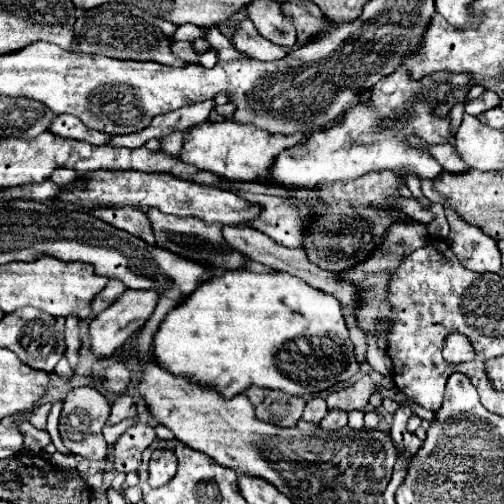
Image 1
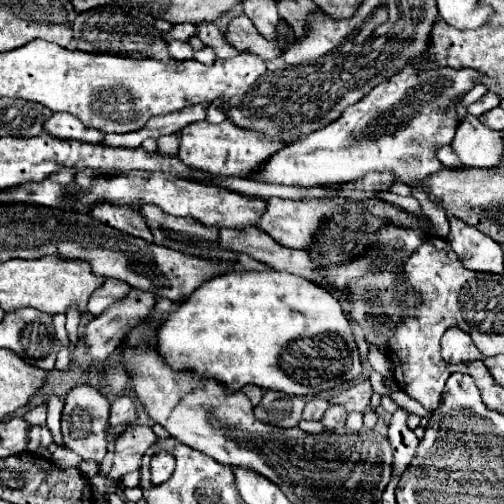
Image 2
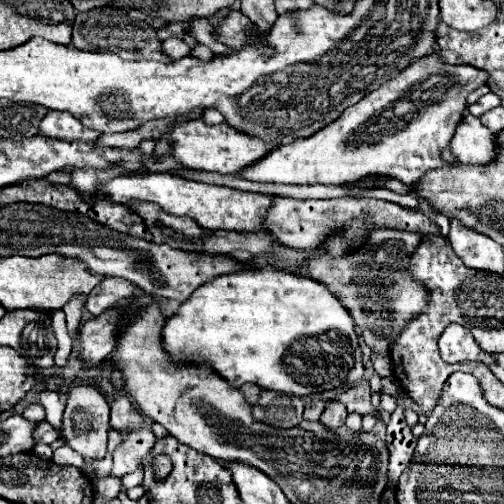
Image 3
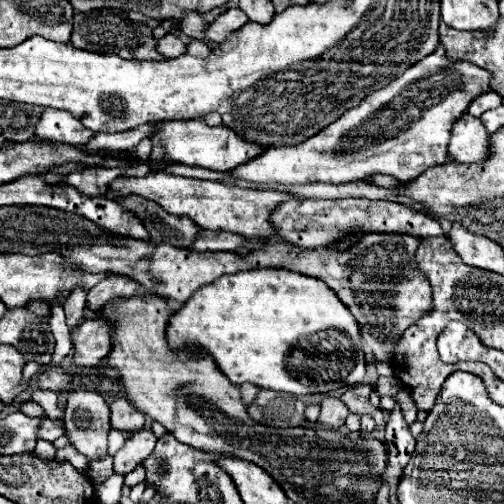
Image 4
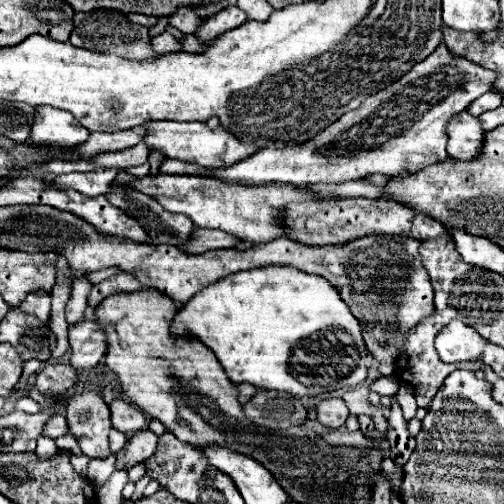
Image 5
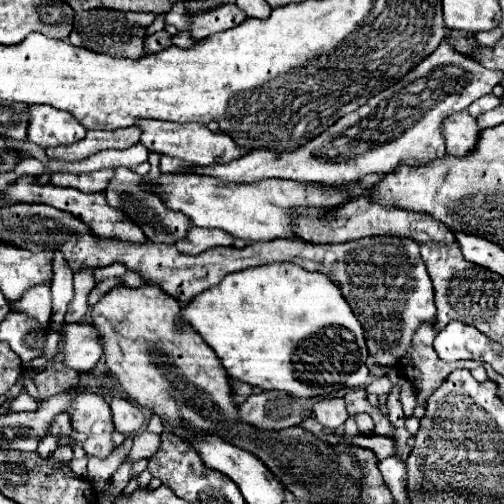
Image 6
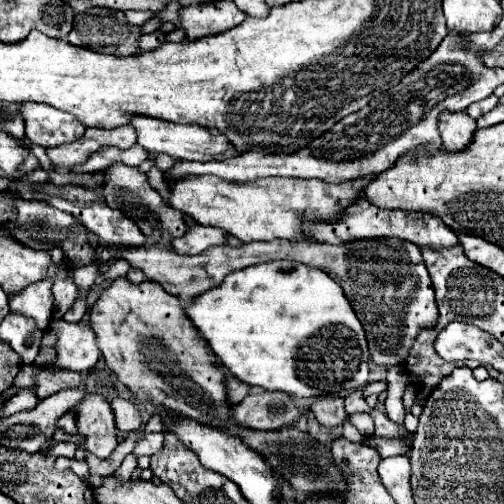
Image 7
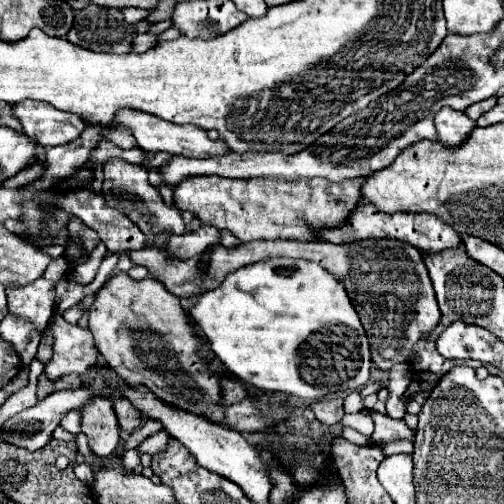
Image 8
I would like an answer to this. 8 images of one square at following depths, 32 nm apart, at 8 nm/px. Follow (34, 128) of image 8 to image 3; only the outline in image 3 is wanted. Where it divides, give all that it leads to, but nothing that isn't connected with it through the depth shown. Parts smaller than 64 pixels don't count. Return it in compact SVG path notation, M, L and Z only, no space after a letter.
M48 110L48 116L40 122L40 136L48 136L52 140L84 140L84 142L94 142L100 134L96 130L84 128L80 120L76 120L68 112L52 112Z

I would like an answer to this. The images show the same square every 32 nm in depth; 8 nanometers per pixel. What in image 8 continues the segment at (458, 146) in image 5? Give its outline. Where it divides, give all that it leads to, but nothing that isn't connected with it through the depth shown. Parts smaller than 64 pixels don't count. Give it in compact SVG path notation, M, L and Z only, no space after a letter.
M442 108L440 114L436 114L436 132L440 142L446 146L462 144L474 126L476 124L464 112L456 112L452 108Z

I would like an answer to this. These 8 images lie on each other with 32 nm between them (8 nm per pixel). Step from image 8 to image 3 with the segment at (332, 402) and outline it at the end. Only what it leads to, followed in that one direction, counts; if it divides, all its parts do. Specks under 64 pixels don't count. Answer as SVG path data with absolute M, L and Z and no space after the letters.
M326 400L326 408L320 416L320 422L330 430L338 430L344 424L346 416L348 416L348 410L344 408L344 404L340 404L338 400Z

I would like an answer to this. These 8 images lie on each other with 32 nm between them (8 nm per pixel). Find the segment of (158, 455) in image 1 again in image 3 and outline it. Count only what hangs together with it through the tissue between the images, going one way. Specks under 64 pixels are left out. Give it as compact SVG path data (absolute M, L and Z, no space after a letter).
M156 456L154 458L154 466L156 466L156 478L164 478L170 474L172 470L172 462L168 456Z

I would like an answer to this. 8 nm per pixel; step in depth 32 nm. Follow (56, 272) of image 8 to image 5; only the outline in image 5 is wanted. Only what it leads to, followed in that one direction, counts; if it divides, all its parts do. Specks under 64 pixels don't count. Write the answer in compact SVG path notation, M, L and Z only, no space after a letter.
M32 292L32 296L26 296L26 300L18 308L22 312L28 312L28 314L40 318L42 324L48 324L48 320L50 320L50 294L48 292Z

